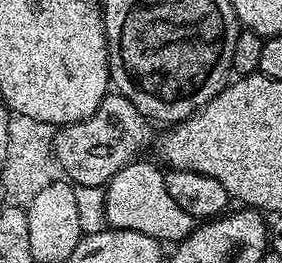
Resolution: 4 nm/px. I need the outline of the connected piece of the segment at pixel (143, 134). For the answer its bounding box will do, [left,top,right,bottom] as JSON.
[53,91,152,187]

